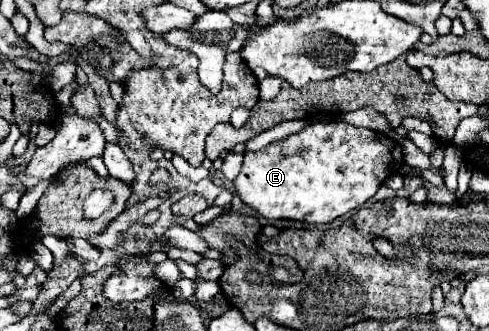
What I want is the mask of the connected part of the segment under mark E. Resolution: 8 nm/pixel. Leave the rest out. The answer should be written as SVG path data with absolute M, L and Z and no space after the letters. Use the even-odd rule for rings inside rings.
M335 121L335 123L315 123L307 125L295 135L287 139L269 143L259 151L245 151L241 173L233 179L233 185L245 205L255 209L265 219L293 219L305 221L311 225L327 225L333 219L345 215L361 207L367 199L371 199L383 181L399 167L401 147L395 141L385 139L377 131L357 129L353 125Z

